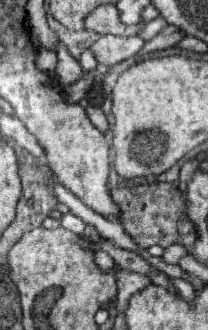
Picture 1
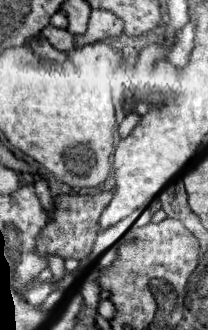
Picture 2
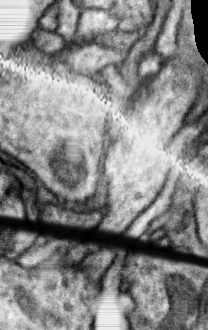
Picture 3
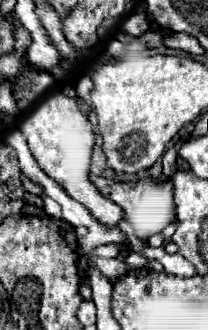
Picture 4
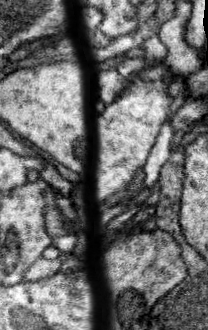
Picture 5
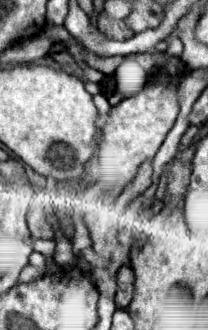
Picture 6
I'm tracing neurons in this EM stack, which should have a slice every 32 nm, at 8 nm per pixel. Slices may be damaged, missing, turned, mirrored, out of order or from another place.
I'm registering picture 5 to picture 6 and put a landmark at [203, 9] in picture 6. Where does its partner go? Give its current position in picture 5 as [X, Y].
[190, 14]

